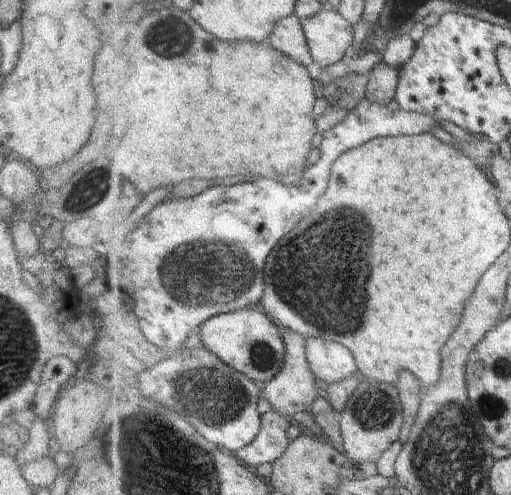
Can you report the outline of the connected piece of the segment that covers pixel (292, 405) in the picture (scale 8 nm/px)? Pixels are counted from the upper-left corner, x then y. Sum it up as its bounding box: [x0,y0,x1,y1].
[265,328,318,418]

